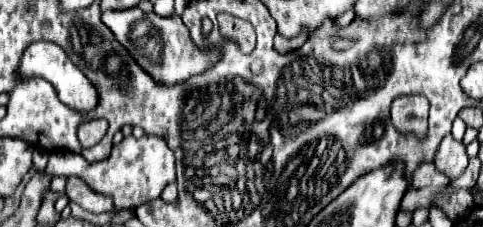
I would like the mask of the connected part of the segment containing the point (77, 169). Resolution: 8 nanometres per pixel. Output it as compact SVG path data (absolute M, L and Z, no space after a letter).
M134 136L124 138L116 144L108 158L98 162L88 162L80 154L70 150L52 150L46 170L52 176L78 176L82 178L94 192L112 198L116 210L134 210L150 200L156 200L164 186L176 182L176 168L174 168L174 154L158 136L144 136L136 140Z

